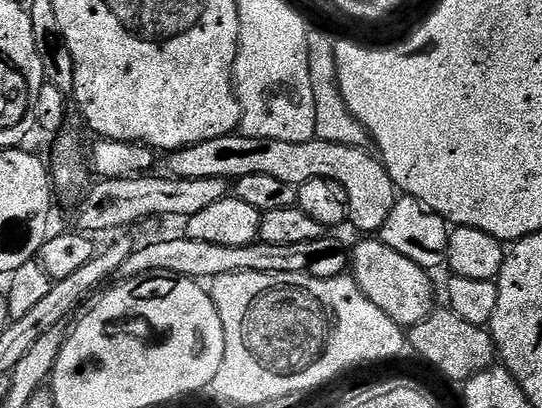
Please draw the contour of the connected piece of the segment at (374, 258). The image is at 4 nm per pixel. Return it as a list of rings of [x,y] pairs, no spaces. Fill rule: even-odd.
[[[366,237],[363,243],[354,247],[352,255],[352,278],[358,283],[359,289],[376,305],[376,309],[384,309],[388,317],[403,329],[415,327],[424,317],[435,310],[434,283],[430,280],[431,272],[427,268],[416,265],[416,261],[408,261],[396,249],[388,249],[381,238]]]

